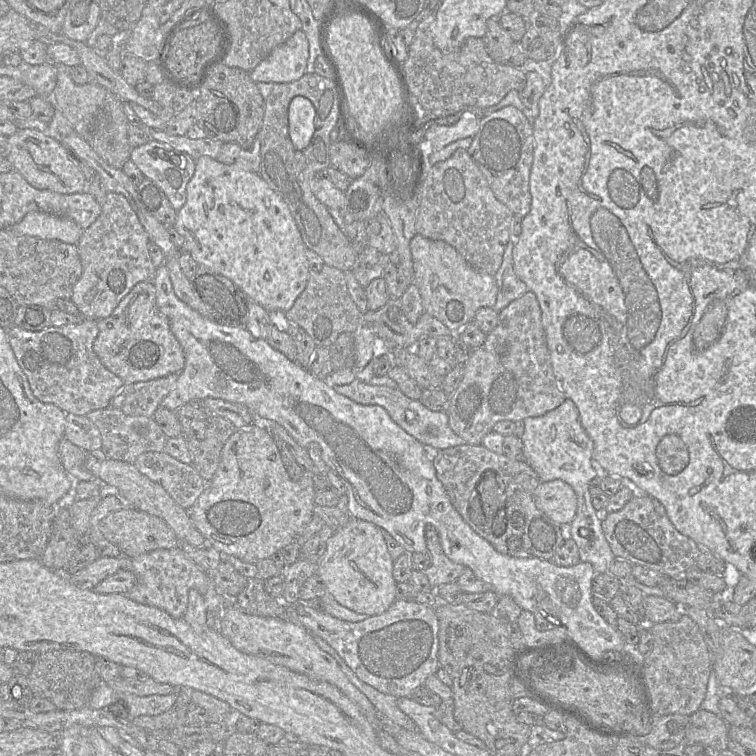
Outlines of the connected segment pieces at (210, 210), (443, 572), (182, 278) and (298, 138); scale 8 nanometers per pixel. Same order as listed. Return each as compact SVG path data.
M209 156L199 157L196 160L194 175L186 187L186 202L177 211L177 217L173 227L184 237L186 251L190 253L199 266L205 266L231 280L251 301L259 304L269 313L284 314L287 312L307 285L310 273L309 262L306 258L307 248L301 238L299 229L286 203L269 187L262 177L260 177L259 173L253 173L235 164L221 163L217 159L212 159Z
M427 526L425 530L427 553L431 557L430 566L424 574L434 590L442 585L455 582L463 573L465 566L451 561L443 552L439 536L435 528Z
M167 257L165 266L169 271L169 276L176 296L202 316L221 324L221 318L218 313L202 300L192 286L191 281L182 272L178 257Z
M295 96L288 107L289 135L297 150L304 150L314 134L315 108L305 97Z

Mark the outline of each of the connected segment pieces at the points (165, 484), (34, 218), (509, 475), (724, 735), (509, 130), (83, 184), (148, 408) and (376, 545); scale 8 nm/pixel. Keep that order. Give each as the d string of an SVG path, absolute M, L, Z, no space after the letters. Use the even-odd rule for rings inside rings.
M165 452L142 453L134 465L140 473L161 485L186 510L196 503L208 483L191 464L183 463Z
M40 211L29 212L19 223L6 229L10 229L15 235L33 236L44 240L59 240L71 245L78 244L84 231L75 221L67 217Z
M464 444L438 451L433 455L433 464L438 480L442 483L452 505L463 520L482 538L488 541L499 553L517 558L539 558L552 561L556 551L564 543L560 525L552 521L535 504L535 490L541 483L538 474L525 460L514 460L504 454L497 454L482 445ZM492 470L496 473L502 489L502 507L495 513L485 513L477 485L483 474Z
M698 710L690 715L690 727L685 736L685 745L701 744L721 752L727 749L729 725L721 715Z
M505 106L480 119L479 130L466 150L479 167L497 200L516 217L523 218L531 208L529 178L533 162L533 127L514 106Z
M18 129L9 137L7 159L34 188L60 194L81 193L87 190L87 180L74 162L74 155L53 137L35 129Z
M179 373L160 378L125 384L110 402L110 407L120 409L127 415L153 417L164 397L178 380Z
M352 518L328 540L316 572L324 582L327 593L336 602L368 617L383 614L397 600L394 560L389 554L382 529L371 522Z

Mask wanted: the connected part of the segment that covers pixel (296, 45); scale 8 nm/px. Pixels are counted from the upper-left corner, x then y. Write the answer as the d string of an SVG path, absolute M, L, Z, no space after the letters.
M302 30L296 31L284 43L275 47L253 70L250 79L255 82L290 83L306 72L309 43Z

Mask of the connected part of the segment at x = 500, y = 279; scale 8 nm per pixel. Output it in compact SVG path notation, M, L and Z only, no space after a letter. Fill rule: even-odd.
M509 241L503 254L501 266L494 276L498 286L498 294L493 308L497 312L529 291L526 284L517 277L513 270L513 247L514 244Z

